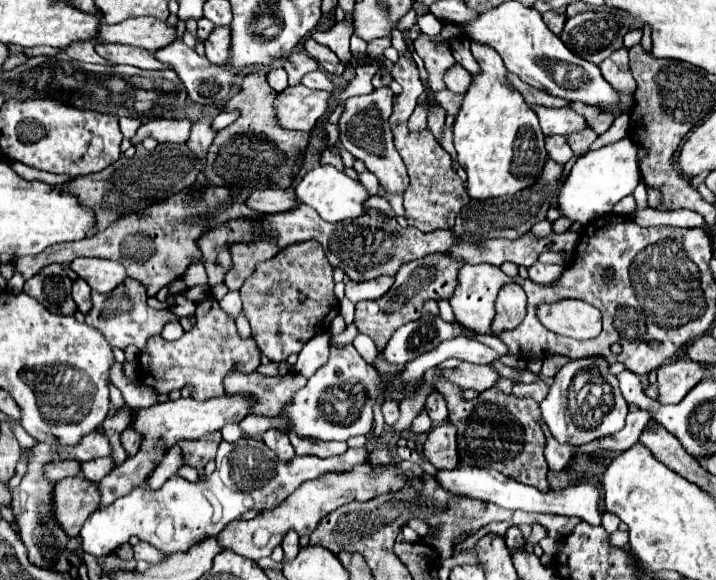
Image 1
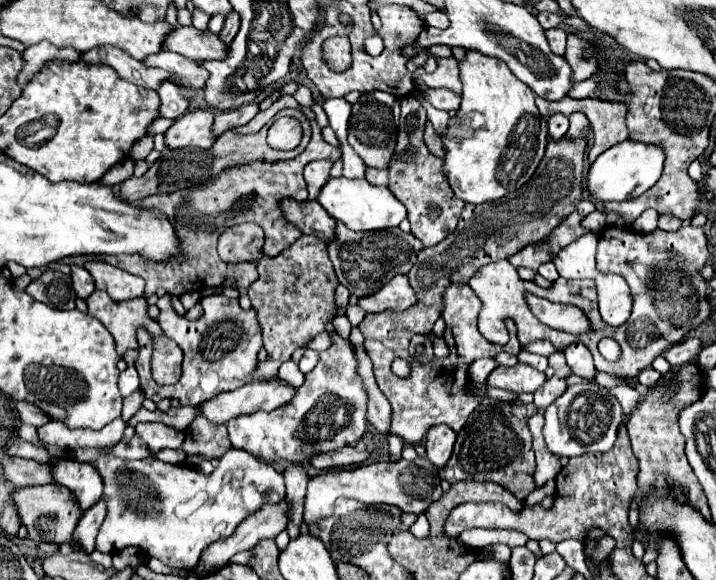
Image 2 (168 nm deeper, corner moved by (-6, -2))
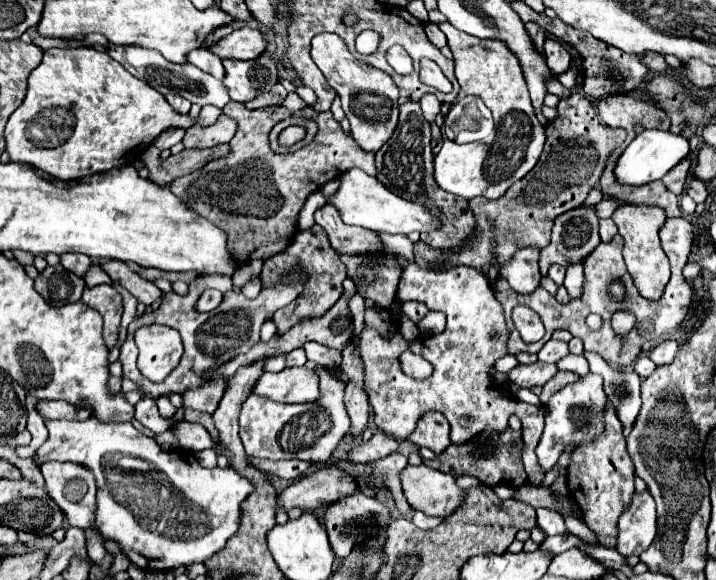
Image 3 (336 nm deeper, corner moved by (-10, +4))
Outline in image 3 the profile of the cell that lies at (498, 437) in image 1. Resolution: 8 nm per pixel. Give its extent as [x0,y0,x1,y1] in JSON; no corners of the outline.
[422,427,526,487]

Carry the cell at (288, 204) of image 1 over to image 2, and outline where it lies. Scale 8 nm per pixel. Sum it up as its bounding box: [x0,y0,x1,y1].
[280,199,336,243]

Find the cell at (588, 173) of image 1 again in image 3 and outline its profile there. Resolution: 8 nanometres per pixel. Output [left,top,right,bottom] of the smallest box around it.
[614,129,690,185]

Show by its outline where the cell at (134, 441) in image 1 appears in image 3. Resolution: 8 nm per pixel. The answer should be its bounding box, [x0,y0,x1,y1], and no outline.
[174,421,216,453]

